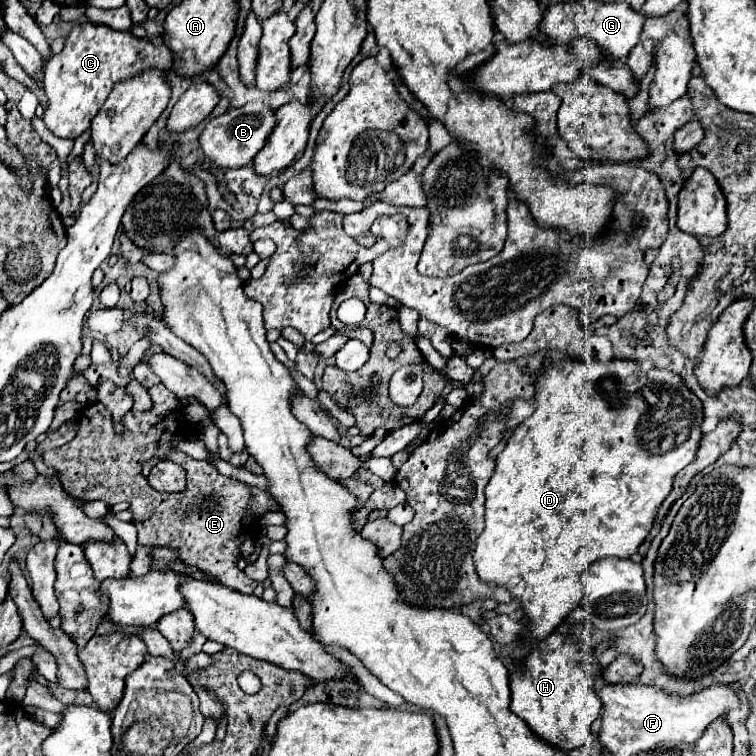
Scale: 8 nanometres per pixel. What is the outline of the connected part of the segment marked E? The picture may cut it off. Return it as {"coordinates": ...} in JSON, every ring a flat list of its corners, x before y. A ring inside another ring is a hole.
{"coordinates":[[164,384,152,386,148,392,154,408,150,412,130,410,122,420,122,434,114,432,112,416,102,402,90,404,82,412,76,438,60,448,44,452,44,462,62,476,62,488,66,488,74,498,116,504,120,502,120,494,126,494,124,500,130,502,130,512,134,514,134,524,138,528,138,548,130,564,132,576,144,576,150,570,152,548,172,548,178,550,178,558,182,562,206,570,220,578,224,586,234,590,254,590,258,582,250,580,236,568,236,560,240,558,240,520,250,504,248,486,218,474,206,460,194,460,182,452,172,452,170,446,186,440,192,434,192,426,186,424,184,416,176,408,178,398,170,394],[154,454,168,454,168,460,186,470,188,486,184,492,160,494,150,488,148,480,142,476,142,464]]}

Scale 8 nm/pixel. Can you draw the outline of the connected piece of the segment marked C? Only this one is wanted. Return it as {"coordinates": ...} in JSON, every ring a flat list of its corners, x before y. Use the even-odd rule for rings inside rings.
{"coordinates":[[76,24,66,38,64,50,44,66,44,92,48,96,44,124,58,138,78,138,90,128,112,86,148,68,174,70,174,54,164,44,160,44,158,54,158,48,148,38,136,38,130,32,118,32,104,24]]}

